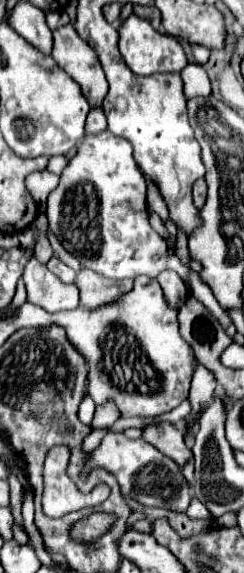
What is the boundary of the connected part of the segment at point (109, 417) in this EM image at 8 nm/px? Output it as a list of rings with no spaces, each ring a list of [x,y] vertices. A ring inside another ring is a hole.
[[[106,403],[106,405],[102,405],[102,407],[96,407],[94,421],[90,423],[90,431],[92,431],[92,429],[106,429],[106,427],[110,427],[116,419],[120,419],[120,413],[118,413],[118,409],[114,407],[114,403]]]

